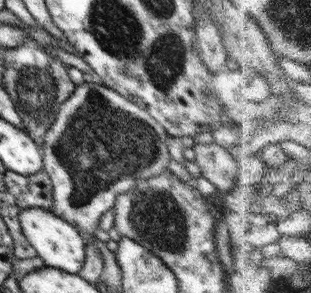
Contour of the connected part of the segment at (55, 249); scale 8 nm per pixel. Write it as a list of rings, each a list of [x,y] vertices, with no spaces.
[[[31,208],[23,210],[19,214],[19,223],[22,234],[46,266],[73,274],[78,274],[84,267],[86,241],[79,235],[77,229],[67,223],[65,219],[56,216],[50,210]]]

